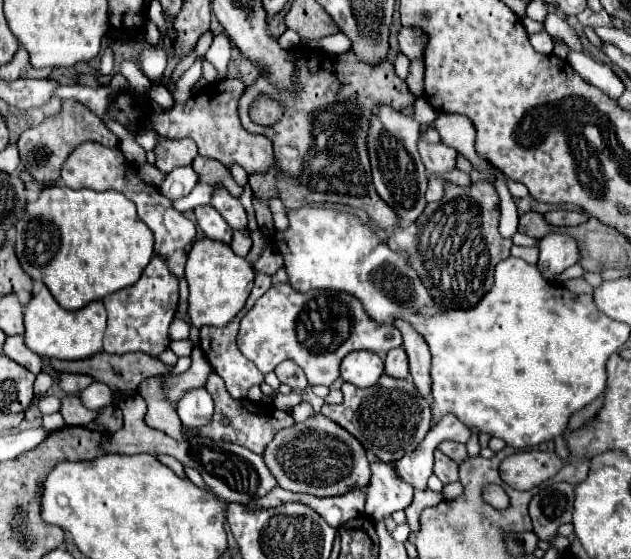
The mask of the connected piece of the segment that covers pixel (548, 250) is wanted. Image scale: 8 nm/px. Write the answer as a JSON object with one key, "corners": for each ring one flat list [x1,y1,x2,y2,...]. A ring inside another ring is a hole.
{"corners":[[564,233,546,235,538,241,538,247,540,247,538,269,548,281,552,281,554,275,562,273,564,269,580,263,582,259,578,241,572,235,564,235]]}

